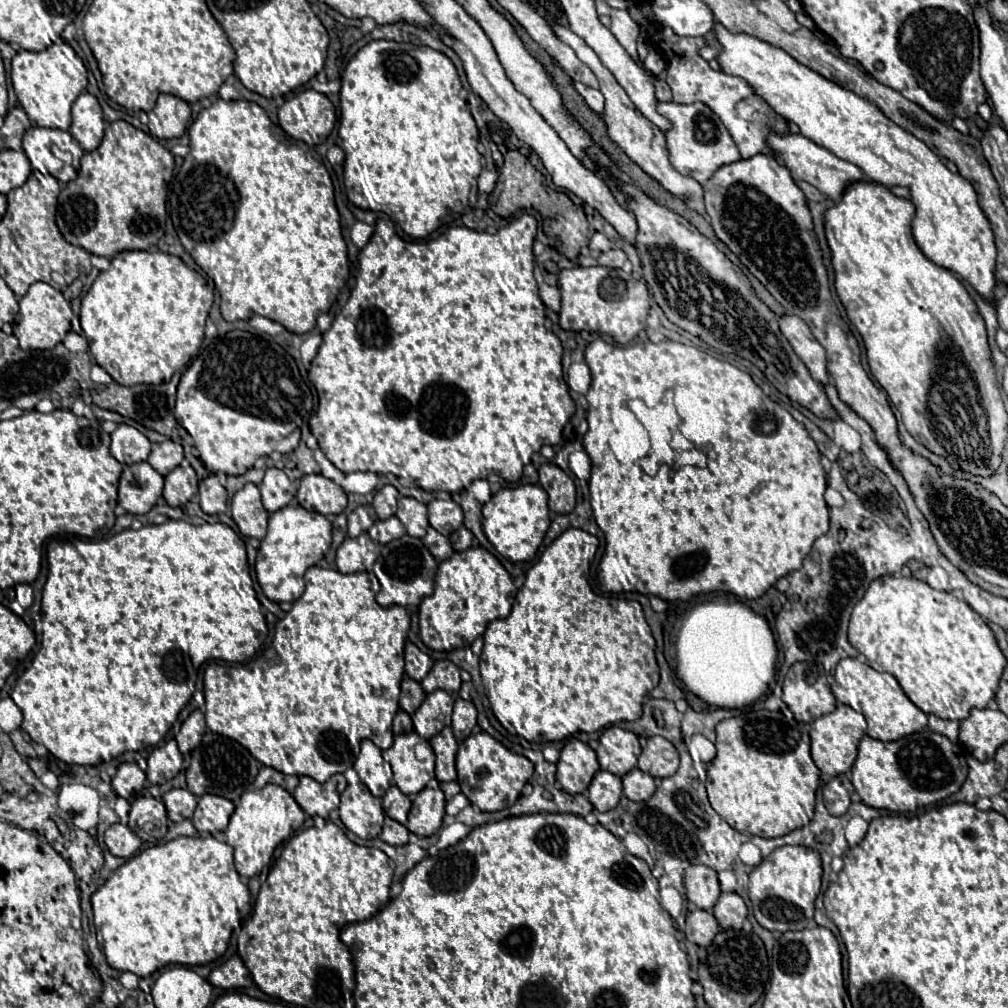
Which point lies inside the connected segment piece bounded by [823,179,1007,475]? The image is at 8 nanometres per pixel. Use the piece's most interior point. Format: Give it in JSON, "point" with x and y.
{"point":[926,344]}

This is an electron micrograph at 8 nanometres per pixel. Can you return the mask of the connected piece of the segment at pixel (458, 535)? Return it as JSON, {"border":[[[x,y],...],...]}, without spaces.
{"border":[[[461,527],[459,531],[451,533],[451,545],[453,545],[455,551],[463,551],[463,549],[471,547],[473,545],[473,533],[469,529]]]}

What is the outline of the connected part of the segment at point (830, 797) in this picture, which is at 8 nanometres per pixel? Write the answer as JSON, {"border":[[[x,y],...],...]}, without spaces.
{"border":[[[845,775],[833,777],[823,787],[823,801],[825,801],[825,807],[829,809],[829,813],[837,815],[837,817],[843,815],[851,805],[851,793],[853,793],[853,785]]]}

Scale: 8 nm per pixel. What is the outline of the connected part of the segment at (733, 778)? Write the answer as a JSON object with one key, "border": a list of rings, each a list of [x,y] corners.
{"border":[[[749,709],[737,717],[719,721],[717,727],[717,755],[707,769],[707,795],[711,807],[737,831],[759,837],[781,837],[793,829],[807,825],[813,819],[815,793],[819,789],[819,769],[809,753],[809,733],[793,715],[769,709]]]}

